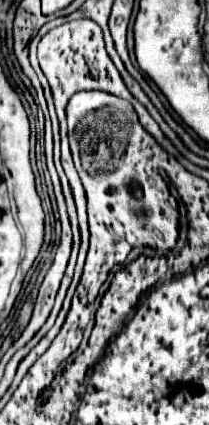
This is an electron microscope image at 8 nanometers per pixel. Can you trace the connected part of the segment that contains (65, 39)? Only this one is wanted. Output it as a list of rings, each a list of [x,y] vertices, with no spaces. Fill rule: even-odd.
[[[74,20],[74,22],[66,22],[58,28],[52,28],[38,44],[38,62],[40,68],[44,72],[44,76],[48,78],[48,84],[52,88],[54,94],[54,104],[56,104],[56,114],[60,120],[60,134],[66,132],[66,104],[70,100],[70,96],[74,92],[80,90],[104,90],[110,92],[118,98],[124,98],[128,102],[134,104],[138,116],[140,116],[140,124],[146,128],[146,132],[150,132],[168,152],[172,152],[178,160],[184,160],[184,156],[172,146],[172,142],[162,134],[160,126],[154,122],[154,118],[148,114],[148,110],[130,94],[130,90],[126,88],[120,72],[116,70],[114,62],[110,60],[106,48],[104,48],[104,36],[102,36],[102,28],[98,24],[94,24],[94,20]]]

